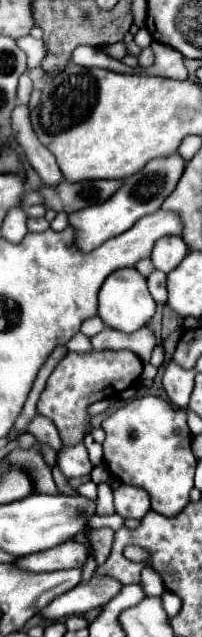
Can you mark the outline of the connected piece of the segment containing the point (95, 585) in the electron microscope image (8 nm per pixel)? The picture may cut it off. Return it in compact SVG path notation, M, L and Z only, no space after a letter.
M93 576L87 584L75 586L73 590L57 596L47 608L41 610L41 614L49 620L61 620L69 614L83 614L91 608L105 606L119 590L121 584L117 580Z

